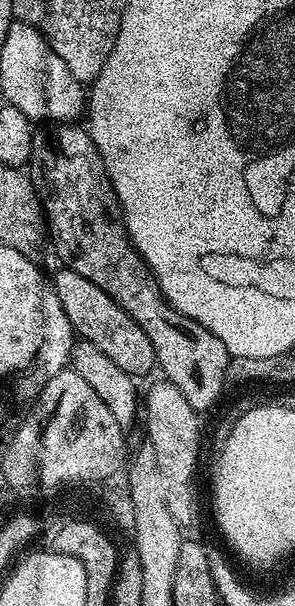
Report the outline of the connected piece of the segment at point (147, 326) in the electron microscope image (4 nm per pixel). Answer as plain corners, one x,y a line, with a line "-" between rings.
58,122
37,129
32,135
32,156
30,159
30,177
39,193
42,195
42,205
46,221
50,227
50,241
56,251
56,257
67,269
78,272
78,276
86,276
102,292
106,292
129,314
146,336
154,344
156,365
162,371
163,377
175,384
178,392
190,400
190,408
198,412
208,406
220,389
224,378
224,362
230,357
228,349
202,324
193,318
180,314
173,306
164,301
152,273
144,265
144,259
132,246
128,238
128,229
124,223
124,213
120,207
118,196
112,187
110,176
104,167
102,156
94,144
91,134
83,125
71,122

